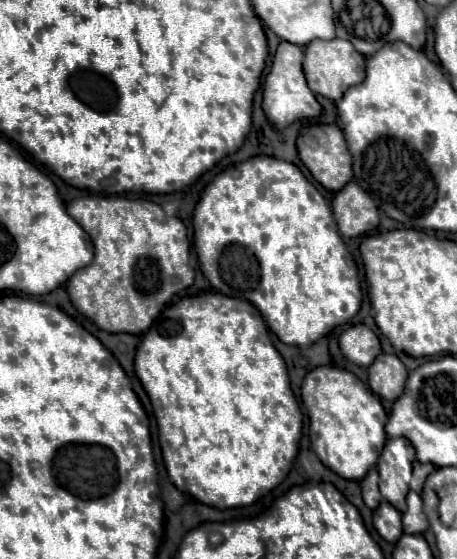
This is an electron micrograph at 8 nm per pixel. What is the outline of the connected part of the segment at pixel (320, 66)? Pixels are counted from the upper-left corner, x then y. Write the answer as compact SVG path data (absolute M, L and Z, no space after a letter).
M338 37L330 41L314 39L304 47L304 75L308 87L314 93L320 93L322 97L328 97L332 101L338 101L348 87L364 81L364 65L366 65L366 57L358 53L350 41Z

